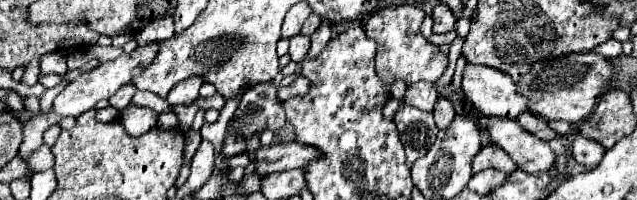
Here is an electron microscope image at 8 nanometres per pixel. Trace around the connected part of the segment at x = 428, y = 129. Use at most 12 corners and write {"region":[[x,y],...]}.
{"region":[[404,105],[394,123],[406,165],[426,155],[438,133],[432,113]]}

